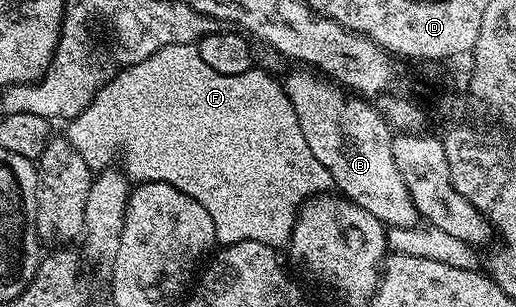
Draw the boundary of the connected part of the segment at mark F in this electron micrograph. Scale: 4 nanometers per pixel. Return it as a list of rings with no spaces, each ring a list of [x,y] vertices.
[[[194,44],[165,46],[164,49],[149,55],[149,59],[141,59],[141,63],[129,65],[118,70],[119,74],[112,76],[110,80],[100,89],[99,94],[81,111],[81,115],[70,118],[66,122],[67,133],[65,140],[76,149],[85,159],[85,163],[93,171],[102,171],[112,164],[111,156],[116,153],[123,160],[122,172],[126,173],[132,182],[142,183],[144,181],[164,181],[177,191],[197,199],[205,211],[209,211],[209,219],[213,219],[215,228],[215,240],[220,246],[241,243],[242,241],[256,241],[265,243],[272,247],[279,247],[279,244],[286,242],[291,236],[291,229],[295,225],[295,215],[300,205],[312,195],[319,195],[324,192],[326,185],[332,184],[331,175],[317,161],[305,138],[301,133],[301,125],[298,123],[297,112],[293,103],[287,97],[284,86],[279,81],[275,82],[267,73],[262,73],[259,67],[252,67],[241,75],[217,75],[209,63],[201,59],[198,48]]]

